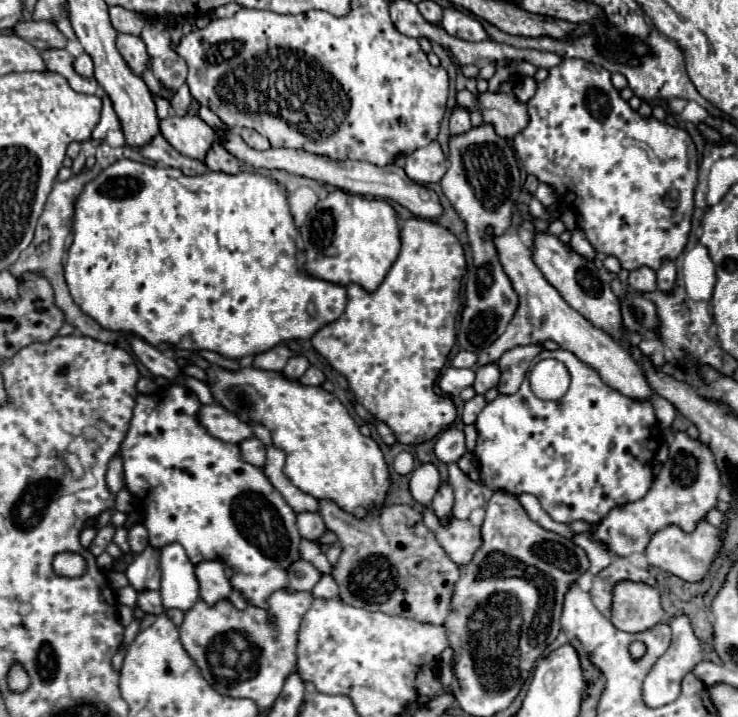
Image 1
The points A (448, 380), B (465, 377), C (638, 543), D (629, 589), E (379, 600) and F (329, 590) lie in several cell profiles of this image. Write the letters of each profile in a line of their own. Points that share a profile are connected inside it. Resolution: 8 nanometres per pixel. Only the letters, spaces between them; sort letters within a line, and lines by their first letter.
A B
C
D
E
F

